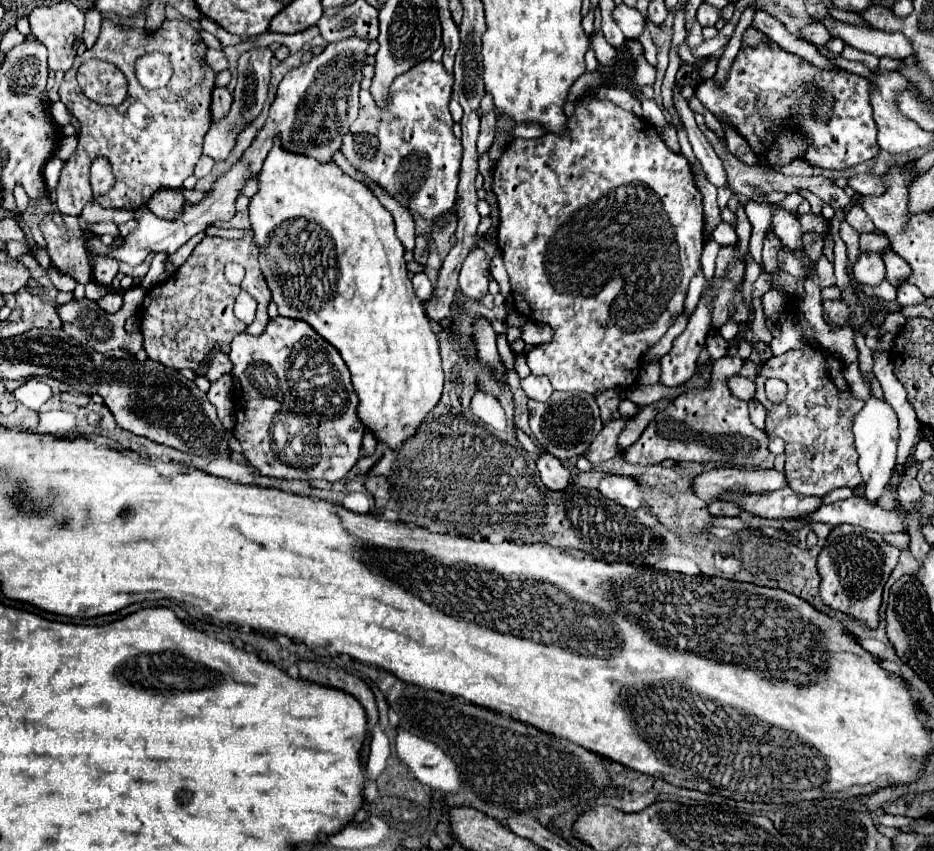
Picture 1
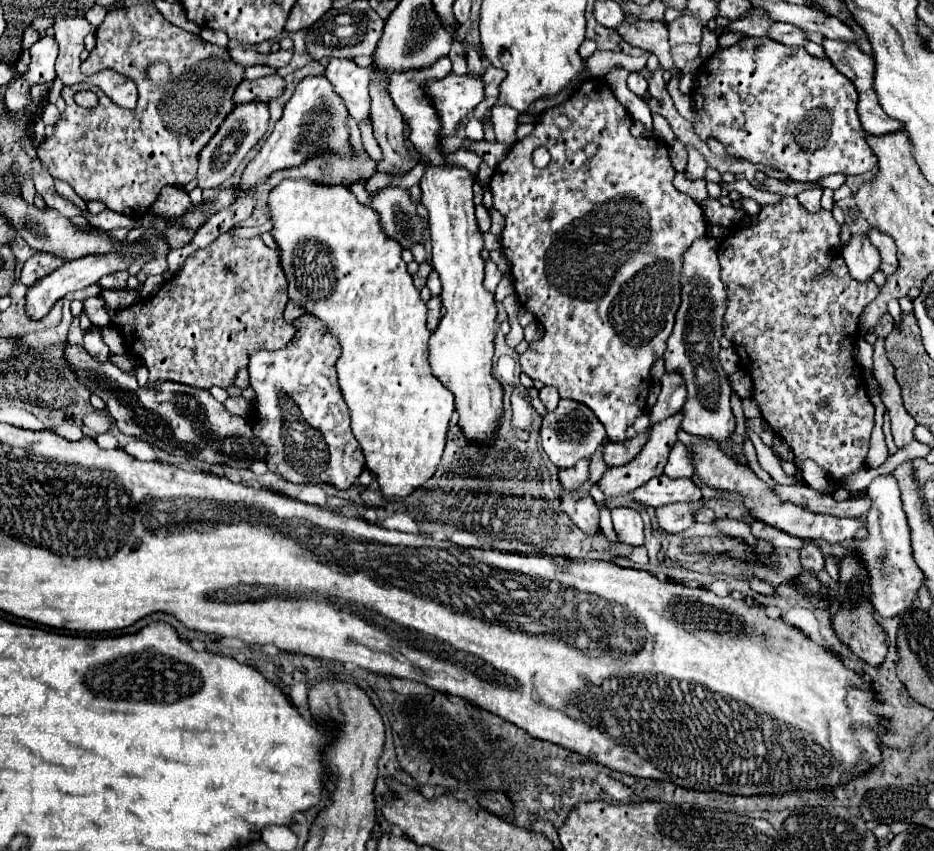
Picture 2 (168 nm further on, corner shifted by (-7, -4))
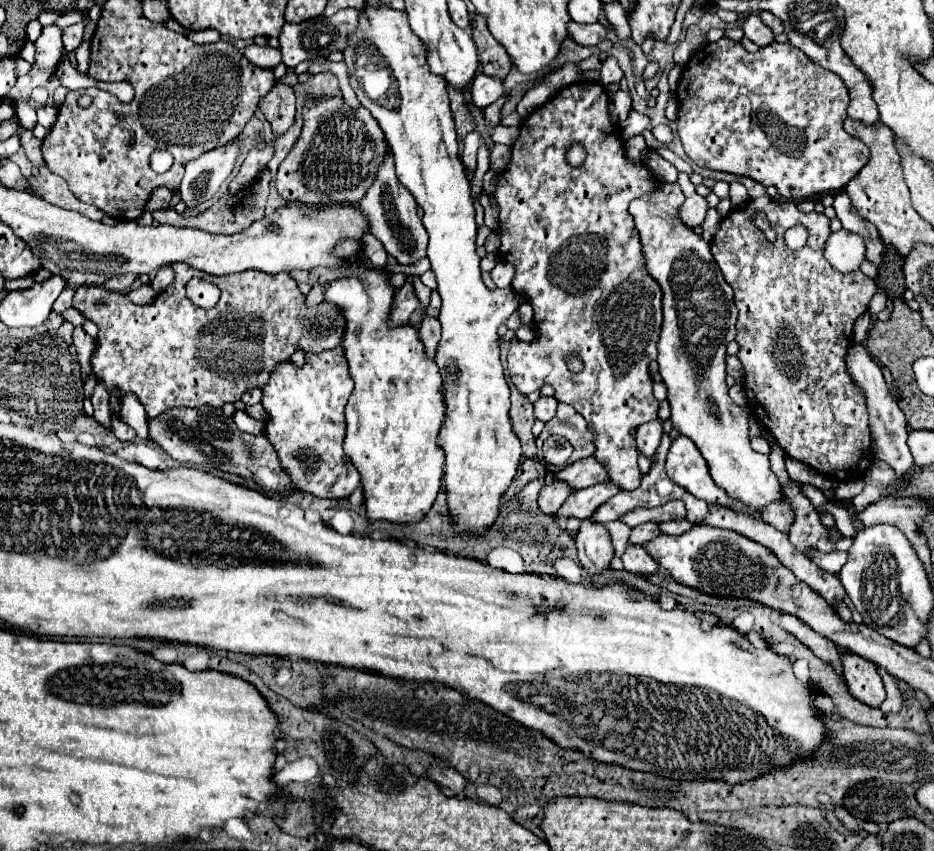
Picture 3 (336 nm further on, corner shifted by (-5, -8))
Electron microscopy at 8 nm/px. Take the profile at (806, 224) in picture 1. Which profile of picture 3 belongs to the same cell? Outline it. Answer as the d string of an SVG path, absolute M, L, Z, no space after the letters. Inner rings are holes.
M768 196L752 198L746 206L732 208L720 222L720 230L712 240L712 256L718 262L726 282L734 288L734 300L740 310L736 342L740 344L738 358L746 372L744 392L748 398L748 408L762 422L762 426L776 436L778 444L790 458L800 460L834 480L850 480L862 478L872 464L872 446L866 398L862 396L862 388L858 388L850 378L844 356L852 342L854 320L868 310L868 302L878 288L874 280L860 270L840 274L826 262L822 252L824 242L830 236L828 222L830 220L824 214L798 212L796 204L790 200L772 200ZM756 210L766 212L772 230L776 232L774 244L768 242L764 232L752 224L752 214ZM794 224L808 226L810 232L806 246L800 250L790 250L784 244L784 232ZM786 368L796 368L796 374L788 374Z

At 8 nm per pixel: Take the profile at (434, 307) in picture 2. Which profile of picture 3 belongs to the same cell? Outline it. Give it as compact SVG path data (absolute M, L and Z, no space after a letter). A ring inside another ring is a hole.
M424 316L422 326L420 326L420 340L422 340L422 344L424 344L426 356L434 358L434 352L436 352L438 340L440 340L440 322L438 322L436 318Z

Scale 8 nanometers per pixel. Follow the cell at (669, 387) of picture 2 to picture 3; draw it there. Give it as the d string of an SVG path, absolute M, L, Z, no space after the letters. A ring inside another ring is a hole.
M652 420L652 422L638 426L638 430L636 430L638 452L644 454L646 458L652 458L660 444L660 436L662 436L662 420Z

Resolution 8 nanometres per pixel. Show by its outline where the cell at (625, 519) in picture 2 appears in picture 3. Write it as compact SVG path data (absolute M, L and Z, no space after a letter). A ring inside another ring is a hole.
M628 544L626 552L622 556L622 562L624 562L624 568L628 572L638 574L638 576L644 576L644 578L652 578L660 570L660 566L646 554L646 550L642 546Z

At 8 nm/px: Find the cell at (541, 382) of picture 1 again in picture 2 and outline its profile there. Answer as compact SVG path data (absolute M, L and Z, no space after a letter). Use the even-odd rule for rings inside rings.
M544 386L544 388L540 388L540 400L542 400L542 404L546 406L546 410L554 410L554 408L558 406L560 396L558 396L556 388L552 388L552 386Z

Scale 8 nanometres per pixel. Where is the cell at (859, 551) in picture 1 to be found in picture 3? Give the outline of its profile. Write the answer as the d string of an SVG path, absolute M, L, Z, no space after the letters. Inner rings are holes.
M844 654L842 664L844 680L852 696L872 708L878 708L886 698L886 690L882 678L876 672L876 666L858 654Z

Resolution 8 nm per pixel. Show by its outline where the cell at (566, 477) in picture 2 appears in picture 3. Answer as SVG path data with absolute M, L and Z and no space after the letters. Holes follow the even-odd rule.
M552 482L546 484L540 494L538 494L538 508L544 514L554 514L566 500L566 496L570 496L570 488L564 482Z

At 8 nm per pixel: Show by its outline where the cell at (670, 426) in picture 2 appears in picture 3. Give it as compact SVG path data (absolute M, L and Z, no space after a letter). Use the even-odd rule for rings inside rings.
M602 482L590 488L582 488L578 492L572 492L566 498L566 504L562 504L562 508L558 508L556 518L590 518L594 514L594 510L604 504L610 496L614 496L618 492L618 488L610 482Z

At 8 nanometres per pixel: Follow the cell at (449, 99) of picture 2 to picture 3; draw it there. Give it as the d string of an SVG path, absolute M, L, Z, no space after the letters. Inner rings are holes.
M478 74L472 88L470 88L470 100L474 102L474 106L478 108L486 108L492 102L496 102L498 98L504 96L504 80L486 76L486 74Z

